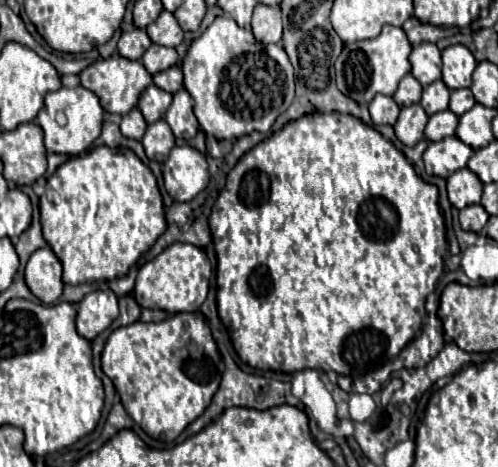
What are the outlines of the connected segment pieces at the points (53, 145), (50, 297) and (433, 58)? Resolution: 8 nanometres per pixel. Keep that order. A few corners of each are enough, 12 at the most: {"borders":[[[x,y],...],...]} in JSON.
{"borders":[[[82,85],[46,95],[36,121],[48,153],[80,155],[104,109]],[[50,247],[26,263],[26,285],[42,301],[62,295],[62,265]],[[422,43],[410,53],[422,87],[442,77],[440,51]]]}

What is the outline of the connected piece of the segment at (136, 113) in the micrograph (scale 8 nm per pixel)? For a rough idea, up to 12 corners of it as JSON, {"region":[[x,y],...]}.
{"region":[[140,109],[122,115],[124,137],[142,139],[146,121]]}

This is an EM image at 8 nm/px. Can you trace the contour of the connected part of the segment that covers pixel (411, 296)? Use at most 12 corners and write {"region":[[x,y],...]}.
{"region":[[310,113],[212,213],[262,371],[358,377],[420,331],[438,187]]}

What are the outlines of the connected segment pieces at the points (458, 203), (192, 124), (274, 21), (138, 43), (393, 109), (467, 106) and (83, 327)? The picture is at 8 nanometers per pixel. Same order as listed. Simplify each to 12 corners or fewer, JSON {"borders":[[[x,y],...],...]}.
{"borders":[[[460,169],[448,177],[456,209],[480,203],[482,181]],[[186,89],[174,93],[164,119],[176,139],[198,133],[194,103]],[[258,3],[252,33],[258,43],[282,39],[280,7]],[[144,29],[122,33],[118,51],[140,59],[152,41]],[[376,95],[370,103],[374,125],[394,125],[400,107],[392,97]],[[470,89],[450,93],[450,111],[458,117],[476,105]],[[110,289],[78,303],[76,329],[92,341],[118,317]]]}

